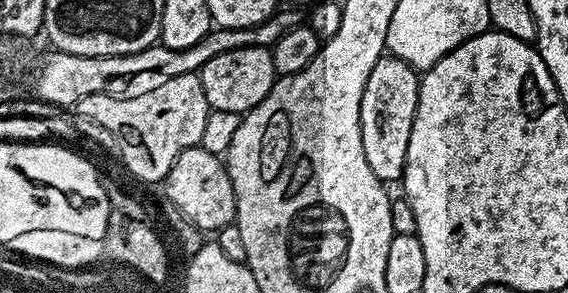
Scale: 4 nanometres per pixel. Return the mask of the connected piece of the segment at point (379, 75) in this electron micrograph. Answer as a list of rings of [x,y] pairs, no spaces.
[[[386,54],[377,62],[375,69],[371,69],[371,77],[367,77],[367,85],[363,89],[361,102],[361,132],[363,133],[363,154],[367,156],[367,165],[371,165],[371,173],[379,177],[382,183],[392,185],[405,174],[407,161],[407,141],[411,141],[411,125],[415,121],[415,109],[419,101],[419,85],[421,80],[418,72],[413,70],[402,59]]]

